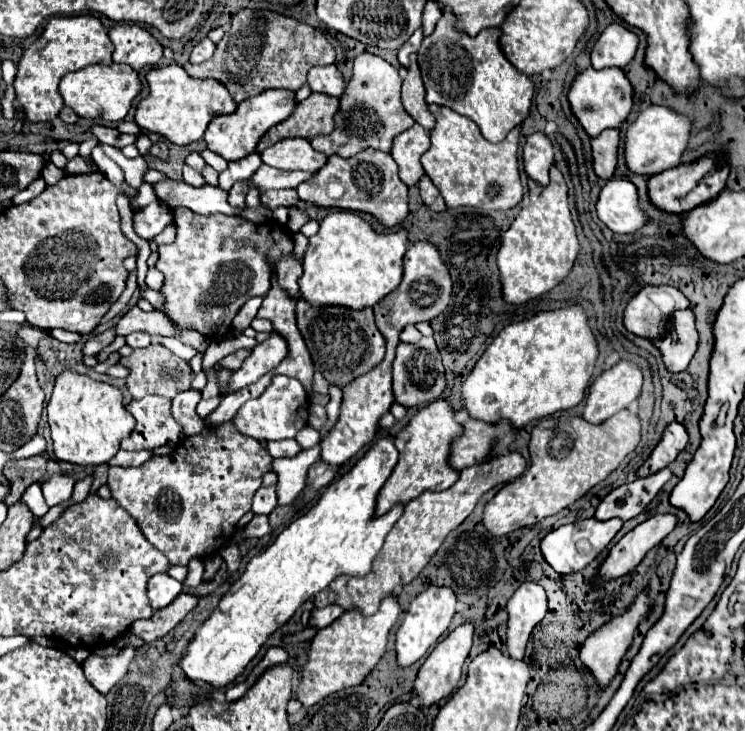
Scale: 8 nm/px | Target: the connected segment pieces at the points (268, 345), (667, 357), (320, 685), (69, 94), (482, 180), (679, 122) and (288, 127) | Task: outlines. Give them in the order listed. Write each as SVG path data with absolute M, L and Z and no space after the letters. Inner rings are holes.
M272 332L268 340L260 342L252 354L244 360L240 370L234 372L230 386L226 392L236 392L248 384L254 384L258 378L262 378L266 372L274 370L284 358L288 356L288 344L286 338L278 332Z
M692 308L674 312L672 326L666 332L664 340L654 340L670 372L682 372L688 368L688 362L698 350L698 342L700 336L696 330L696 316Z
M386 596L376 614L364 616L358 608L352 608L344 612L338 620L334 620L330 626L322 628L314 636L310 658L304 664L304 678L296 692L298 700L304 706L312 706L332 692L360 684L386 652L388 632L396 624L398 616L400 616L398 598Z
M122 64L88 66L62 76L58 92L64 100L64 106L72 108L82 118L102 118L108 122L120 122L128 114L134 96L140 92L140 80L136 70L130 70L128 66Z
M432 104L430 112L436 116L436 126L430 132L432 146L422 154L424 172L434 180L450 208L478 206L486 210L508 210L522 202L518 142L522 126L516 126L502 142L490 144L480 134L480 128L458 112Z
M648 106L626 132L626 164L636 174L658 174L680 164L680 156L688 146L694 122L668 106Z
M312 92L306 100L302 100L294 114L280 122L278 126L272 126L258 142L256 152L262 152L276 144L282 138L290 136L302 136L302 138L314 138L320 134L334 132L334 116L340 110L340 98Z

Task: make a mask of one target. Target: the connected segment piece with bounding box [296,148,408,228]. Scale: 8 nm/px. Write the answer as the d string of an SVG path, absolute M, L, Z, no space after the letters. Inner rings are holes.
M374 148L360 150L352 158L340 158L338 154L332 154L326 166L320 172L312 174L312 178L302 182L296 190L302 200L318 206L332 206L332 208L352 210L352 212L370 212L388 228L400 224L408 214L408 186L400 180L396 162L388 152L374 150ZM334 182L344 186L344 194L340 198L332 198L328 194L328 188Z

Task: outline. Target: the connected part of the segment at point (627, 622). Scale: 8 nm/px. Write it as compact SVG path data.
M646 592L638 594L638 598L634 600L634 604L628 608L626 614L612 619L608 624L596 630L596 632L584 642L584 646L580 648L582 664L584 664L588 670L592 670L592 674L596 676L596 680L598 680L600 686L608 686L608 682L614 678L614 674L616 674L616 670L618 670L618 664L620 664L622 656L626 654L626 650L628 650L628 646L630 646L630 642L632 642L632 636L634 636L634 632L636 632L636 626L638 626L638 622L646 616L646 612L648 612L650 606L652 606L652 600L646 598Z

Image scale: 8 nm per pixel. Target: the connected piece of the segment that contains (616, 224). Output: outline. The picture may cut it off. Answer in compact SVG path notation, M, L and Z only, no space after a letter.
M608 180L596 204L598 218L616 234L634 234L650 222L640 208L638 188L630 180Z

